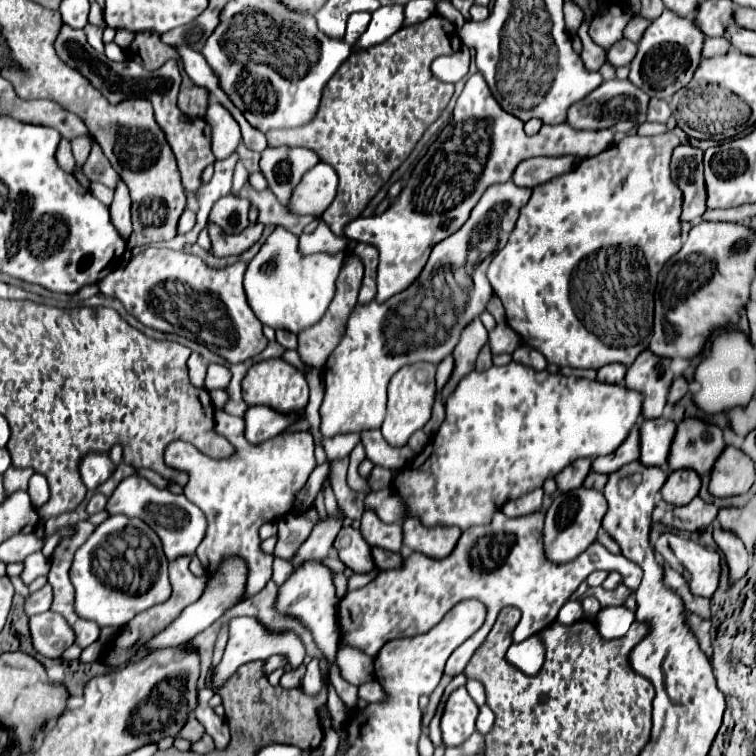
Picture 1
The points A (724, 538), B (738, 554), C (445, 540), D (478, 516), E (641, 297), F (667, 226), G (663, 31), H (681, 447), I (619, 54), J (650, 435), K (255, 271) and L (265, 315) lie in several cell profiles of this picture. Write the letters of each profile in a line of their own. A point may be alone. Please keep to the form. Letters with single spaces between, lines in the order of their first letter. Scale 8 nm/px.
A B
C
D
E F
G
H
I
J
K L

